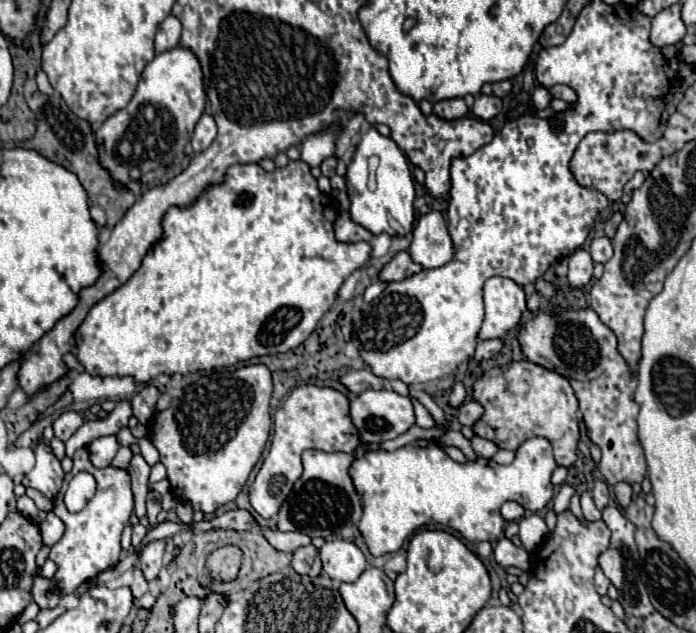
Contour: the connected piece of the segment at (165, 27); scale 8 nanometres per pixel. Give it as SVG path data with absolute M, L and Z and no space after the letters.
M168 15L154 37L154 51L162 53L168 49L178 47L178 37L182 33L182 25L178 25L178 19L174 15Z

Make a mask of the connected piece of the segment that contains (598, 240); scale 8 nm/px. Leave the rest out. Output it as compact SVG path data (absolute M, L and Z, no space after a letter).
M594 237L590 245L590 255L596 263L606 263L612 257L612 243L608 237Z

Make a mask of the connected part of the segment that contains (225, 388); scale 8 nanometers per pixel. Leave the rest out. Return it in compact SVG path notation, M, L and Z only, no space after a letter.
M266 365L208 371L192 385L172 389L170 395L172 405L156 413L152 421L152 443L168 471L172 493L190 501L194 511L214 513L220 505L236 499L268 441L272 425L270 371Z

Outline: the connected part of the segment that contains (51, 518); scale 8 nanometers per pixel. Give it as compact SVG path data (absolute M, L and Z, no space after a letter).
M48 511L48 517L40 523L40 533L42 533L44 545L52 547L54 543L60 541L60 537L64 533L64 523L52 511Z

